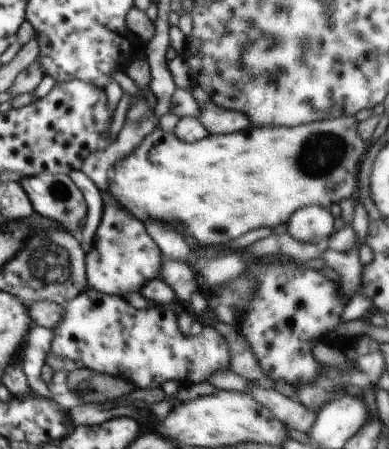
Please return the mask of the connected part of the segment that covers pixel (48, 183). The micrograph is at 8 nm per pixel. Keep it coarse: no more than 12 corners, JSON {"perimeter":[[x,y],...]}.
{"perimeter":[[45,171],[21,182],[37,214],[78,233],[88,201],[70,175]]}

